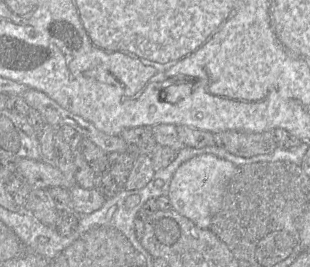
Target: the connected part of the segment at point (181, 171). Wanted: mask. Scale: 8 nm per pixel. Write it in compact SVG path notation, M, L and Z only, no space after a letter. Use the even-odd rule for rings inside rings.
M201 154L182 163L173 174L167 197L172 209L191 220L197 227L207 229L219 211L226 188L237 167L230 161L212 154Z

